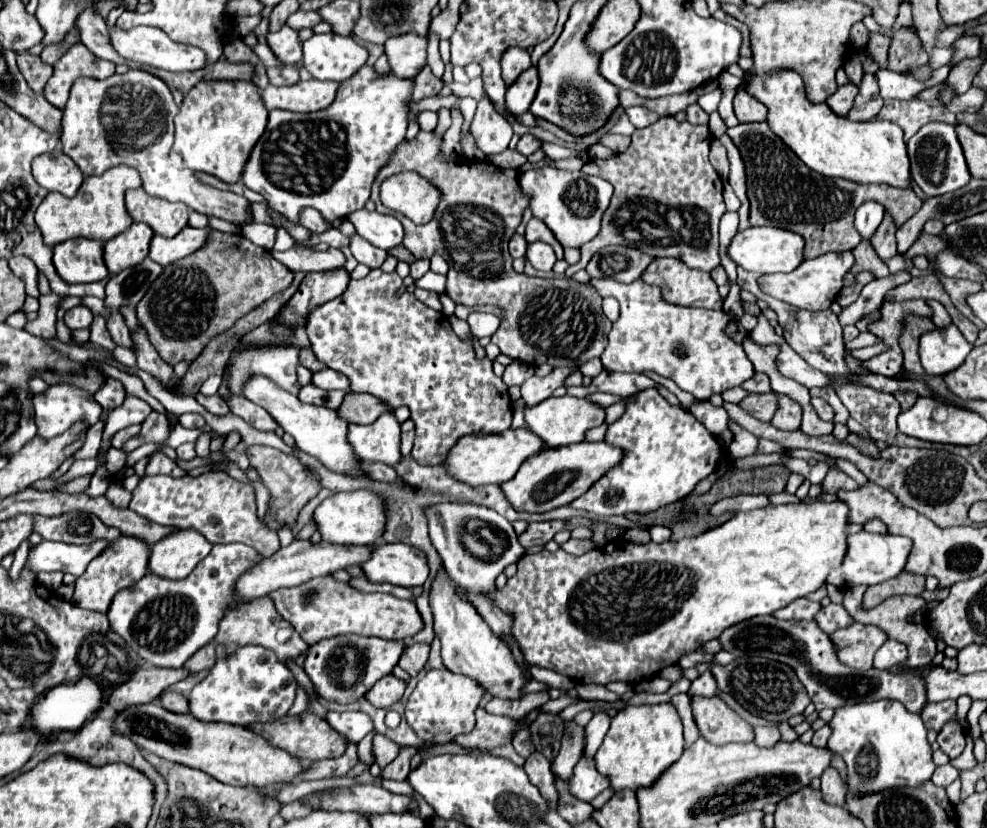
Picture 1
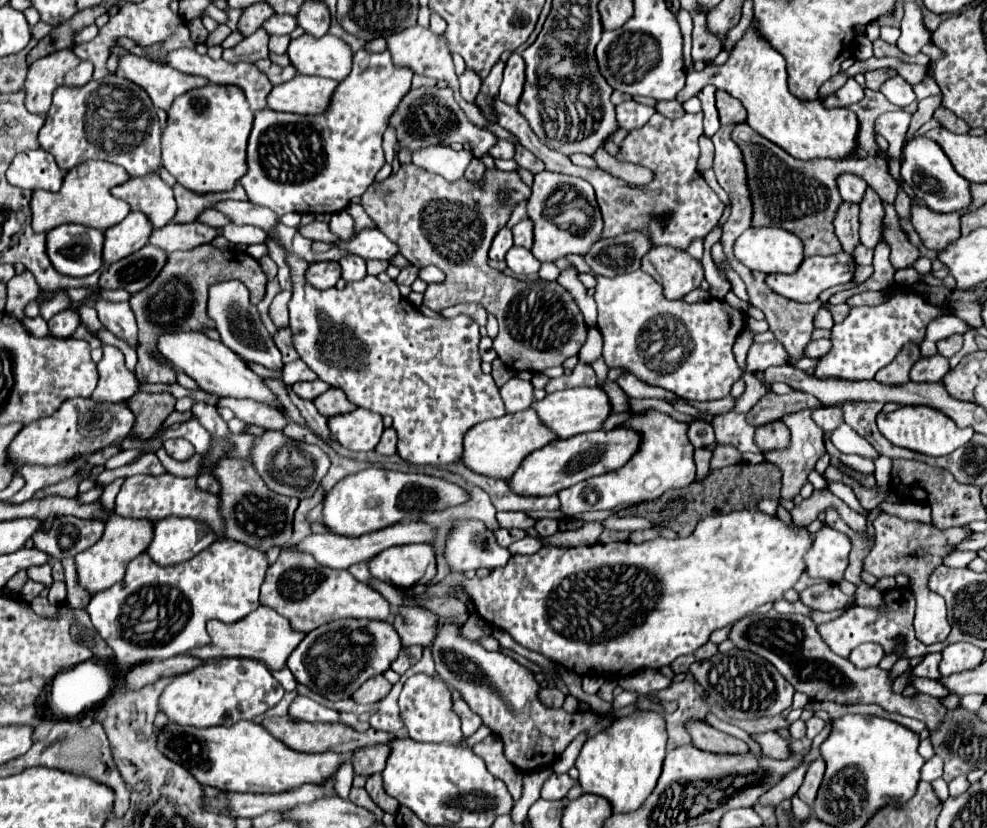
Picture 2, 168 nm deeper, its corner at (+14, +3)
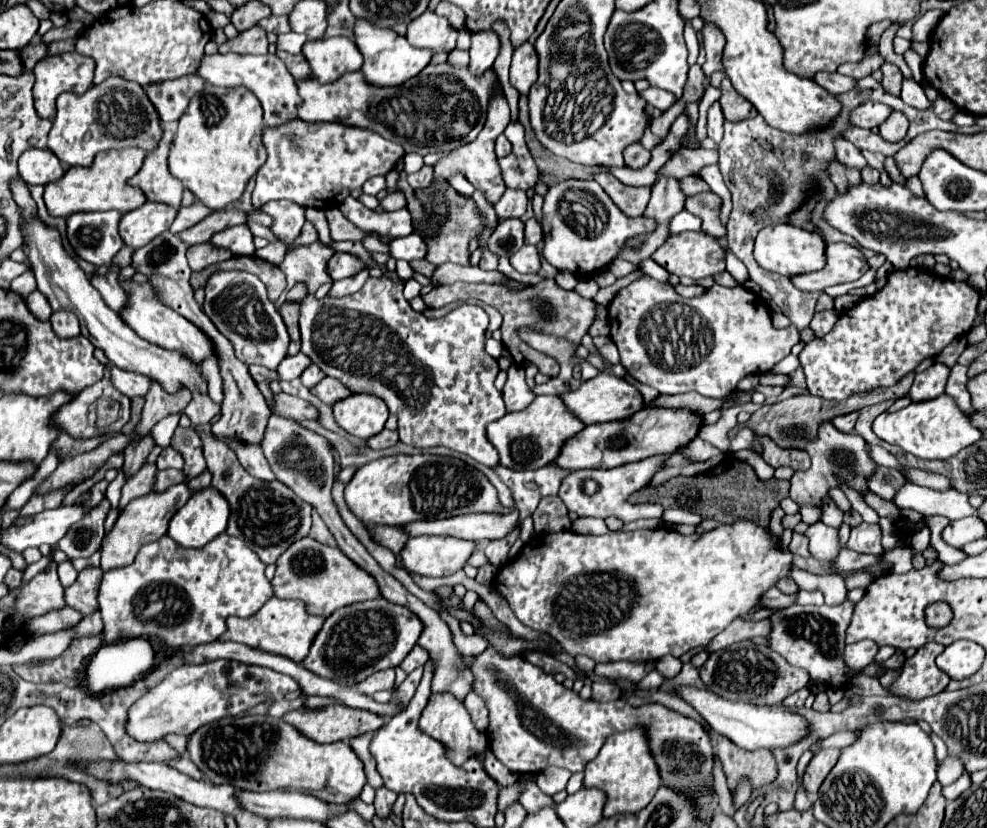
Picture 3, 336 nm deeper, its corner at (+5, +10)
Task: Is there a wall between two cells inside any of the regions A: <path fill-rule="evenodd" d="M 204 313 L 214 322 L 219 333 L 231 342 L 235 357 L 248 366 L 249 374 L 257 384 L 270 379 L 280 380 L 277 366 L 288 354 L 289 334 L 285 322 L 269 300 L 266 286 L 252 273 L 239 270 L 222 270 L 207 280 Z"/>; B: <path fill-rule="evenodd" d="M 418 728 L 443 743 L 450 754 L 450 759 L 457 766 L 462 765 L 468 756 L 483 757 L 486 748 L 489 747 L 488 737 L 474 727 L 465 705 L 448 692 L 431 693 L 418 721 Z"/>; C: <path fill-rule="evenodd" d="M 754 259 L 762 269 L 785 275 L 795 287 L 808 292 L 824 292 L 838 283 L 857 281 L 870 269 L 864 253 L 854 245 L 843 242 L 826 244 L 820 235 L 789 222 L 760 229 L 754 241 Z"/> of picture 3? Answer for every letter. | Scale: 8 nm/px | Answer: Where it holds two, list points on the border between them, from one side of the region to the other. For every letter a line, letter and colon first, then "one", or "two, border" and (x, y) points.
A: two, border (248, 366), (256, 363), (275, 370)
B: one
C: two, border (826, 244), (824, 249), (824, 265), (821, 268), (810, 272), (794, 274), (790, 278)

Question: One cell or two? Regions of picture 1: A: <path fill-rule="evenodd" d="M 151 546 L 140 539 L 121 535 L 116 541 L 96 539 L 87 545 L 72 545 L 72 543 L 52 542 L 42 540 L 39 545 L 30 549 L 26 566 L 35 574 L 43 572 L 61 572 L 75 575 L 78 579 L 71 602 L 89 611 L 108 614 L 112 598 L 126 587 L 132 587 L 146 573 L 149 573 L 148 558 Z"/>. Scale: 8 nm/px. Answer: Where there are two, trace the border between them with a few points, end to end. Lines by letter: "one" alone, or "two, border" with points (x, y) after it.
A: two, border (112, 544), (98, 554), (77, 577)

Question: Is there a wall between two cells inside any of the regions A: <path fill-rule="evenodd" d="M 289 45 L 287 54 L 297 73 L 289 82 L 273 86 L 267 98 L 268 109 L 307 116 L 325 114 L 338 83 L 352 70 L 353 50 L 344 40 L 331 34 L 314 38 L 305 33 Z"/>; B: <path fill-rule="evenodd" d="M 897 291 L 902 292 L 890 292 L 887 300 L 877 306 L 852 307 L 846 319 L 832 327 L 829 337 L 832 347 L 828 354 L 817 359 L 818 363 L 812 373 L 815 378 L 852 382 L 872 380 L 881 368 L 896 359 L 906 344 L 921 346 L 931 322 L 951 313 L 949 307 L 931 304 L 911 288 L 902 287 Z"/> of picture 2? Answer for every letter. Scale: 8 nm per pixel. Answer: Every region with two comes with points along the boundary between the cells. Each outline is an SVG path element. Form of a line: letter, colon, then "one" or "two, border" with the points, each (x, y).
A: two, border (297, 73), (328, 77), (338, 82)
B: one

